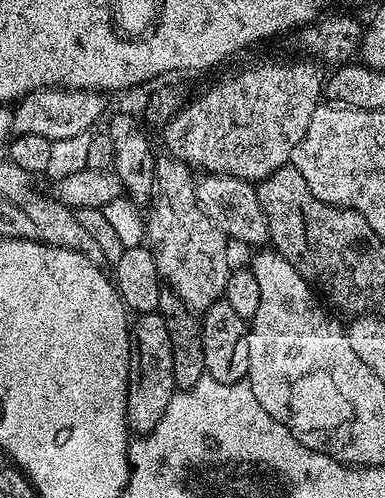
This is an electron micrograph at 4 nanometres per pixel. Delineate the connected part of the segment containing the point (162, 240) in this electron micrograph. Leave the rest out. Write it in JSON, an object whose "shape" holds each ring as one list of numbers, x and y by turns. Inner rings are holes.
{"shape":[[171,154,157,155,154,178,156,191,152,193,150,207,146,212,147,243,154,254,154,262,158,262,161,281,174,294,178,294,178,298,182,298,182,302,186,302,186,306,190,306,193,312,202,314,207,308,214,306,214,302,224,299,226,282,234,267,233,261,228,261,230,241,222,230,218,230,218,226,214,226,214,222,210,222,210,218,206,218,206,210,198,206,194,172,187,164]]}

